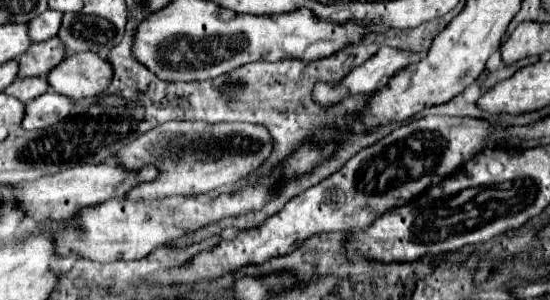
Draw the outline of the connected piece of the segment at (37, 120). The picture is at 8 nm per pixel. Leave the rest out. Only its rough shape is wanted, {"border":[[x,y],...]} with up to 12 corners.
{"border":[[47,91],[25,105],[25,131],[51,127],[73,101]]}

